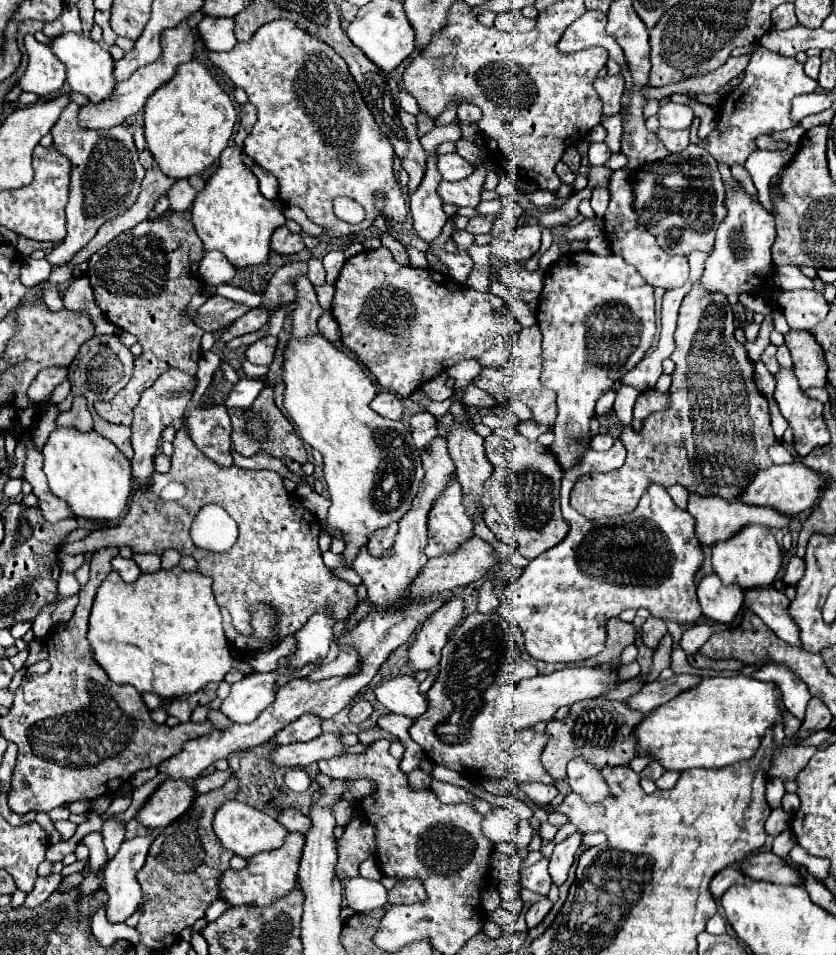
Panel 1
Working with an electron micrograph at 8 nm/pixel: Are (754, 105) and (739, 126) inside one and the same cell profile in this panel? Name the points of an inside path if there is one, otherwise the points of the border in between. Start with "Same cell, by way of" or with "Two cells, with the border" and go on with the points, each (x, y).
Same cell, by way of (747, 115)

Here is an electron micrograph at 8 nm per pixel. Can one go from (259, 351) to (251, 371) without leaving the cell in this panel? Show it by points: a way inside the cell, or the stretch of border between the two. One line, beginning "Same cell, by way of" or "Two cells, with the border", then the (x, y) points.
Two cells, with the border (246, 359), (252, 362), (252, 364), (264, 365), (269, 367)

